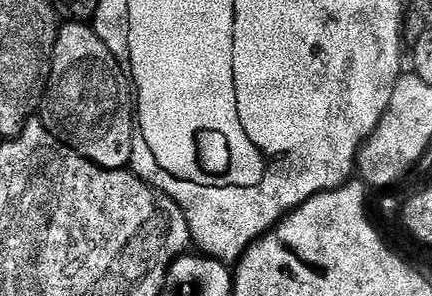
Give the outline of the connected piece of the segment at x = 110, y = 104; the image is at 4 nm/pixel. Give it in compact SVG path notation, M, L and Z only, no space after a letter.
M70 21L60 26L41 118L53 137L99 167L122 171L132 162L131 146L135 141L137 143L137 103L133 98L133 83L109 45L101 41L94 26Z

